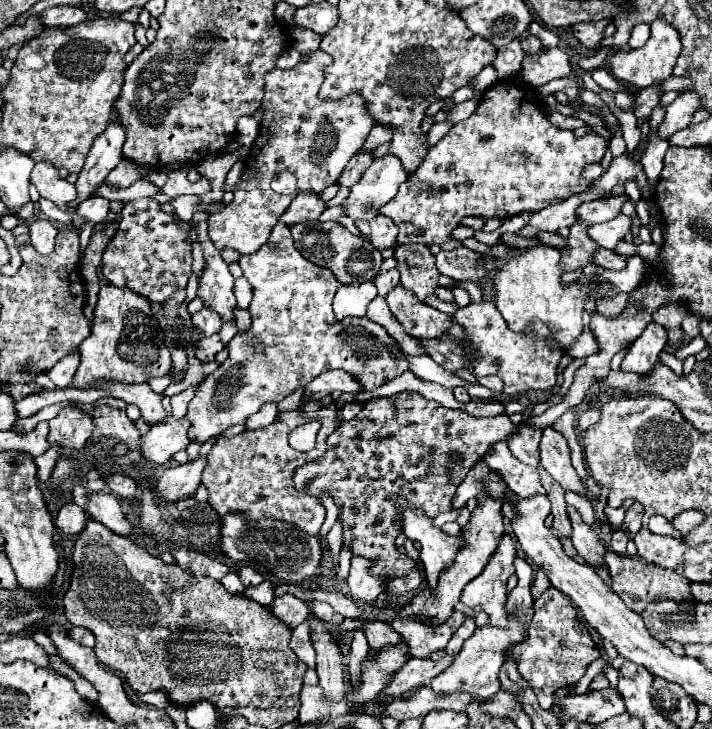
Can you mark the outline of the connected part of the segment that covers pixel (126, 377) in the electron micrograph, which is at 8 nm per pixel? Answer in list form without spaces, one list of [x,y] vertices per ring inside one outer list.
[[[104,285],[98,293],[98,303],[94,309],[94,319],[92,319],[92,333],[88,339],[80,343],[80,365],[74,375],[74,381],[66,389],[90,389],[98,387],[100,381],[116,381],[116,383],[146,383],[152,377],[164,377],[172,371],[172,359],[170,351],[166,347],[166,335],[160,329],[158,323],[152,315],[150,301],[132,295],[128,289],[116,289],[114,285]]]

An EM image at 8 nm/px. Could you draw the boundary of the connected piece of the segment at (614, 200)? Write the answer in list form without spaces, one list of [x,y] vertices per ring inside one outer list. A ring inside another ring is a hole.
[[[622,195],[622,197],[608,197],[608,199],[596,199],[596,201],[582,203],[582,205],[576,209],[576,219],[582,221],[582,223],[588,223],[588,225],[596,225],[596,223],[610,221],[610,219],[614,219],[616,215],[620,215],[622,203],[624,203],[626,199],[628,199],[628,197]]]

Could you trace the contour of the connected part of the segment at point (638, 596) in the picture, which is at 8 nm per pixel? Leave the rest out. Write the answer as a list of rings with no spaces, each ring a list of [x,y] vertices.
[[[606,543],[606,551],[604,551],[604,563],[608,567],[608,573],[612,575],[612,589],[636,613],[642,613],[648,603],[658,603],[664,599],[672,599],[672,601],[690,601],[692,599],[690,581],[686,577],[680,577],[674,569],[664,569],[660,565],[646,563],[640,557],[616,555],[608,547],[608,543]]]

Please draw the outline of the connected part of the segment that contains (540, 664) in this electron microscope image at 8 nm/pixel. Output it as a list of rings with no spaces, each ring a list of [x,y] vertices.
[[[550,587],[534,601],[534,617],[528,627],[528,639],[514,647],[514,657],[518,671],[538,695],[540,707],[550,709],[552,697],[558,689],[566,685],[572,687],[582,679],[588,665],[594,657],[598,657],[598,647],[588,627],[578,619],[578,611],[572,607],[572,601],[564,593]]]

